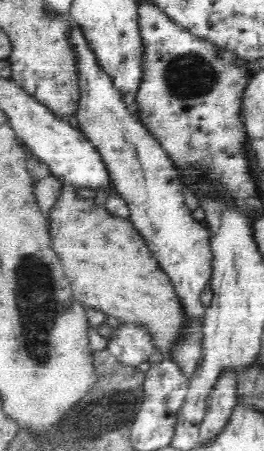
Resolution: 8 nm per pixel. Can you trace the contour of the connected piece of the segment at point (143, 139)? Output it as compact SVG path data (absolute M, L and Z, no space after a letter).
M74 19L69 21L65 41L71 50L73 68L76 68L78 77L78 110L74 114L78 119L78 128L100 153L115 184L115 192L128 206L129 222L140 233L153 258L172 281L191 318L186 340L178 342L178 346L174 346L174 354L170 354L180 365L180 371L190 378L200 356L203 335L201 330L206 309L201 303L201 294L209 286L214 262L210 229L201 226L192 217L191 210L184 203L182 184L172 159L166 154L162 143L128 112L128 106L122 101L123 94L98 63L92 41L88 41L84 29Z

